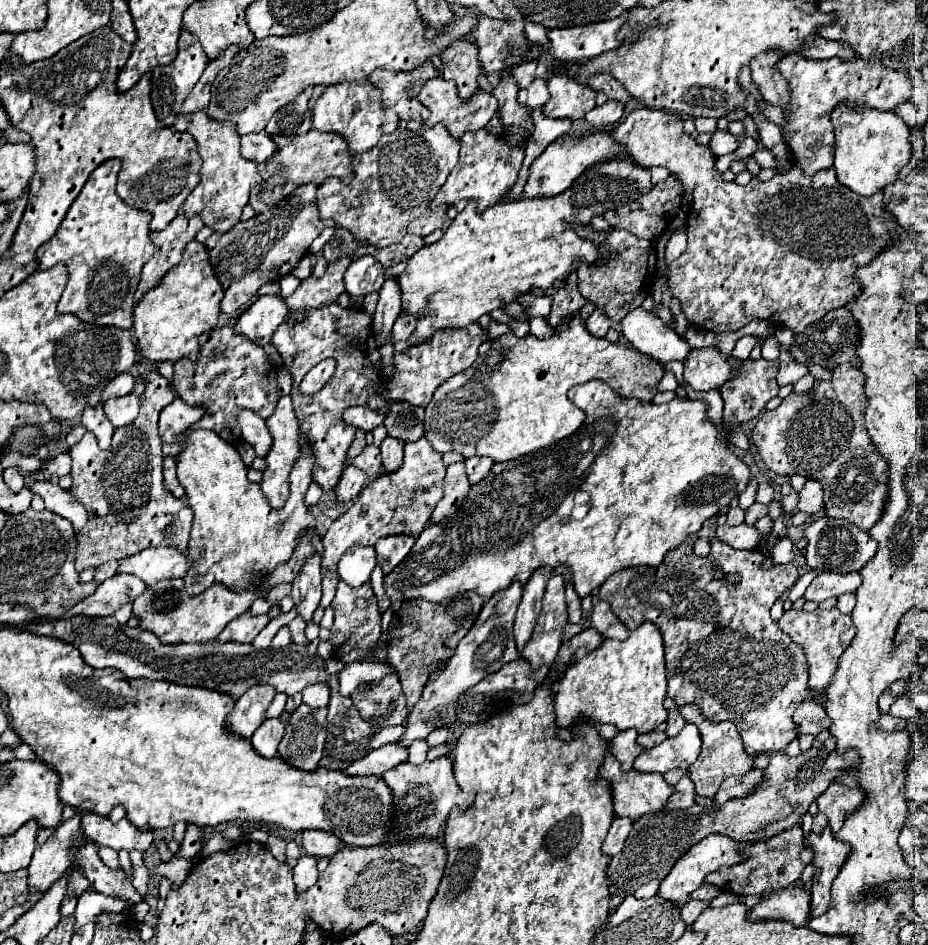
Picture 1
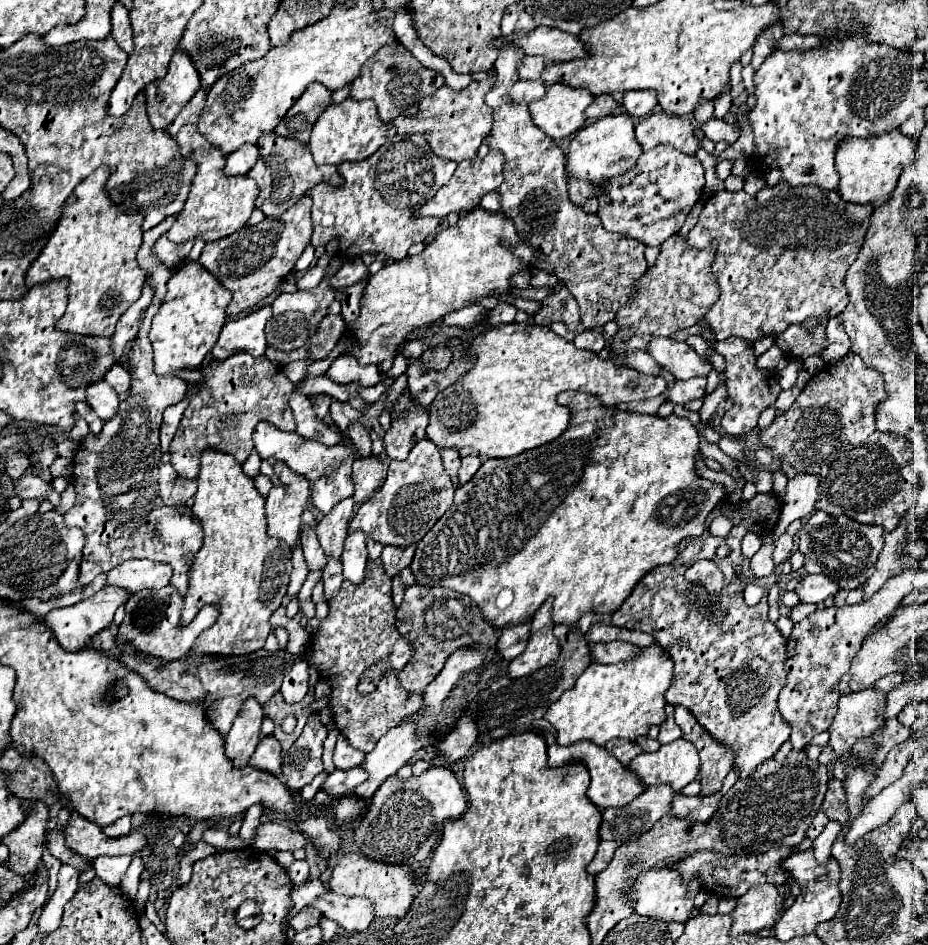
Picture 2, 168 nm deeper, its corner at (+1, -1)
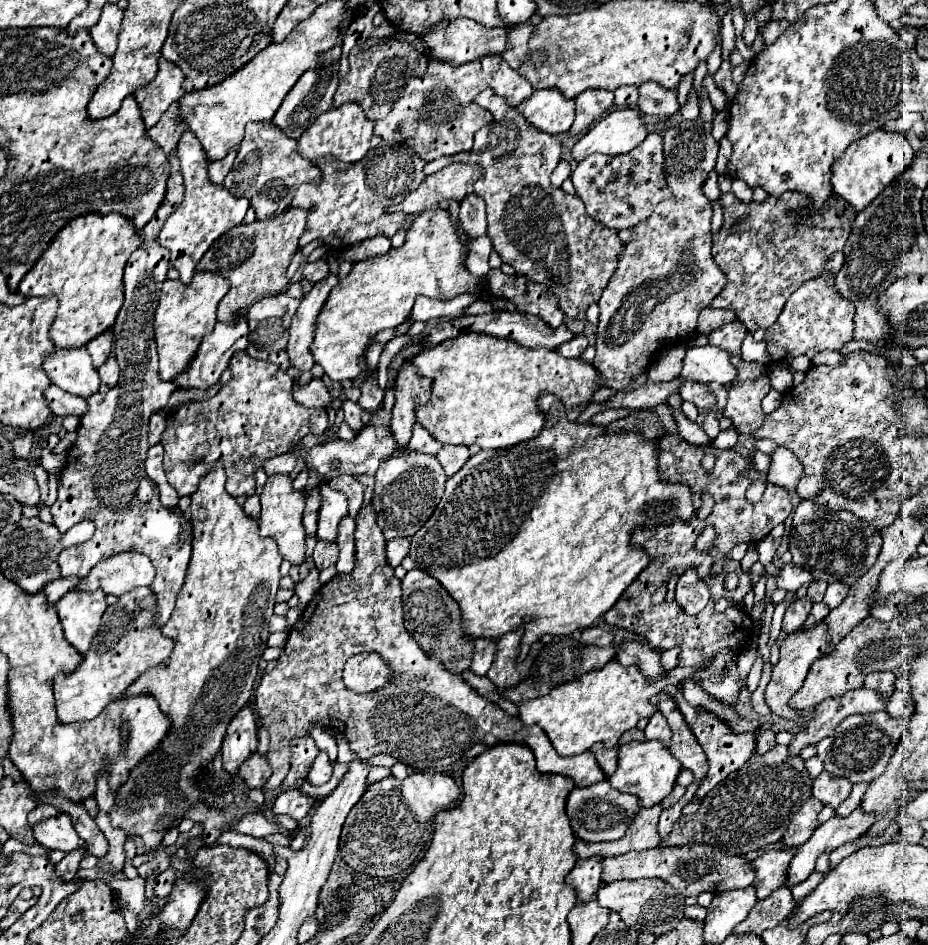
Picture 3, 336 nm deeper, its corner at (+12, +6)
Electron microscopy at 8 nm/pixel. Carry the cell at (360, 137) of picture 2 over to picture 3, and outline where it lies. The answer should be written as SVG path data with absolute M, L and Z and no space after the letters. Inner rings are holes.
M344 104L340 108L332 108L324 114L320 114L314 124L304 130L304 134L298 140L298 154L310 162L316 162L322 156L334 156L342 162L354 164L366 156L366 152L374 146L374 122L368 120L358 104Z

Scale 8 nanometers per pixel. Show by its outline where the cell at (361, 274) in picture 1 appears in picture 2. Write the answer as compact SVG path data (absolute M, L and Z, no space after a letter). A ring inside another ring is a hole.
M353 259L353 261L347 261L333 277L331 277L331 287L337 287L337 289L345 289L345 287L351 287L355 283L361 283L365 279L369 279L369 267L361 261L361 259Z

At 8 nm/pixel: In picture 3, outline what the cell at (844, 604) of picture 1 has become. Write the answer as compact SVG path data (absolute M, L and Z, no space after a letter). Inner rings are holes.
M832 582L826 590L826 596L824 596L824 602L830 606L830 608L836 608L848 594L848 586L842 584L842 582Z

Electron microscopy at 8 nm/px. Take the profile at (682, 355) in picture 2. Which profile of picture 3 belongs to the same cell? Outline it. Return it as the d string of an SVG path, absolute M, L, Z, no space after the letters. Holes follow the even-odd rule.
M708 344L702 348L690 348L686 352L682 376L688 380L696 380L702 384L730 384L736 378L736 374L738 372L730 362L730 354L722 348L714 348Z

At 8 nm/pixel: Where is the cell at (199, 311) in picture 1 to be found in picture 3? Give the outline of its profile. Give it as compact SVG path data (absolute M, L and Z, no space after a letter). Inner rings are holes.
M196 272L192 284L184 286L180 280L166 280L160 294L160 304L154 318L156 346L160 356L160 378L174 380L178 374L186 372L194 360L198 346L206 334L216 326L216 308L222 296L230 290L228 280L212 272Z

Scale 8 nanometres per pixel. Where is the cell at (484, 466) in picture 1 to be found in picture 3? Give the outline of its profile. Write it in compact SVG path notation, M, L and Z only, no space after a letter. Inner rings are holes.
M442 446L438 450L438 460L446 472L446 476L454 476L470 458L470 452L466 446Z

